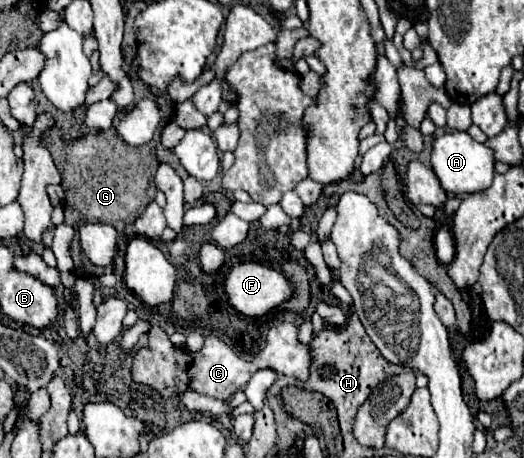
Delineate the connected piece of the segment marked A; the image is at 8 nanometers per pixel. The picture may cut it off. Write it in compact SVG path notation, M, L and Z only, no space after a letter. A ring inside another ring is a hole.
M445 132L435 138L431 148L431 166L443 190L449 194L472 194L485 190L493 182L493 150L473 140L467 132Z

